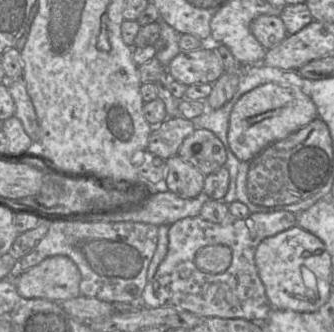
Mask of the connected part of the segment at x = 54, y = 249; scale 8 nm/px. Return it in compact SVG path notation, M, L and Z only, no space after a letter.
M57 221L50 223L49 230L28 254L17 260L18 273L22 273L42 262L47 257L63 255L70 258L81 273L80 295L110 303L140 304L147 284L147 270L156 251L158 226L141 222L95 222Z

